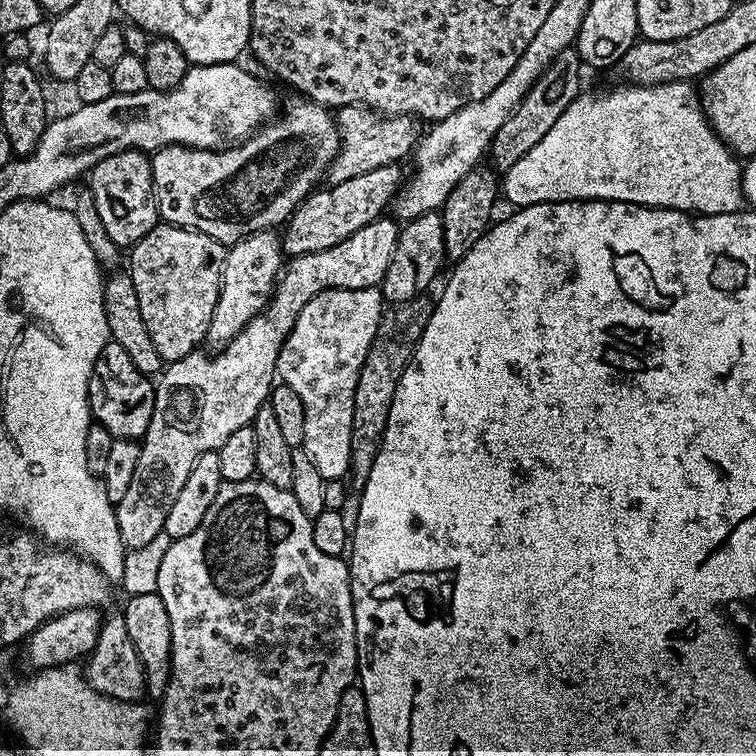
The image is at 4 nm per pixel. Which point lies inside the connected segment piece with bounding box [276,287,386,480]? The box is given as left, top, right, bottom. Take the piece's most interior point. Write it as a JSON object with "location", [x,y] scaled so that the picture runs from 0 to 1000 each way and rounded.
{"location":[425,475]}

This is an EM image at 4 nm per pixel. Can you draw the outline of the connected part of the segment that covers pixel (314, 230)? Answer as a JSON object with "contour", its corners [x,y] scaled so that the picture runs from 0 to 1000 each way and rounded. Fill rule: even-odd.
{"contour":[[[529,217],[500,220],[500,225],[474,230],[470,235],[458,235],[458,241],[419,247],[388,278],[374,303],[373,332],[377,340],[437,331],[437,325],[447,325],[447,320],[463,315],[468,304],[479,304],[479,299],[489,299],[489,294],[504,290],[512,282],[508,280],[512,275],[515,279],[516,271],[524,263],[524,255],[532,247],[529,225]]]}

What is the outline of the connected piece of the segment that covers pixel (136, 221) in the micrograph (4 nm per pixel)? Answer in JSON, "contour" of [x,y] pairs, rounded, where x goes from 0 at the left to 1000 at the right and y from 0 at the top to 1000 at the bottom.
{"contour":[[[169,196],[164,201],[135,209],[122,221],[119,237],[122,237],[119,253],[124,262],[124,272],[130,272],[130,283],[140,299],[140,310],[146,310],[146,315],[151,315],[153,323],[160,325],[180,323],[197,304],[206,300],[209,282],[206,263],[201,255],[201,214],[197,202]]]}

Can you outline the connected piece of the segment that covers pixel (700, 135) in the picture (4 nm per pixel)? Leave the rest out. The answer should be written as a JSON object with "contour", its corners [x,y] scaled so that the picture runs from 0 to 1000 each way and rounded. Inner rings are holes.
{"contour":[[[893,106],[880,111],[831,111],[825,116],[815,116],[800,127],[776,127],[769,124],[762,128],[754,140],[749,140],[749,151],[728,167],[728,172],[717,181],[712,193],[704,194],[697,204],[690,204],[680,220],[675,220],[664,233],[664,259],[683,275],[694,275],[708,270],[737,270],[745,265],[816,265],[817,267],[833,267],[835,270],[852,270],[857,275],[885,275],[911,283],[927,286],[943,286],[944,283],[966,283],[978,280],[985,274],[987,266],[979,230],[980,213],[972,201],[948,180],[937,155],[929,142],[929,127],[919,110],[907,106]]]}

